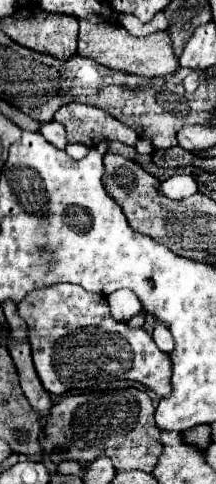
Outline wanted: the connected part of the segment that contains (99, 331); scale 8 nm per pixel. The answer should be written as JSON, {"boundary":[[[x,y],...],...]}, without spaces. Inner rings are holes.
{"boundary":[[[61,283],[31,291],[31,295],[17,305],[17,311],[29,327],[35,371],[51,395],[63,395],[89,379],[99,381],[109,377],[143,383],[159,397],[171,389],[169,355],[155,345],[145,329],[131,329],[125,323],[117,323],[109,313],[105,295],[89,293],[81,285]]]}

